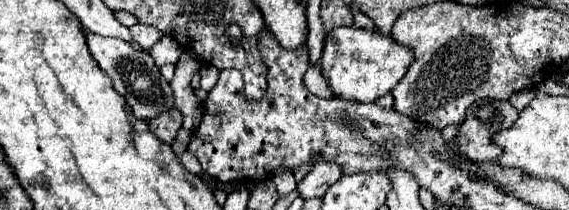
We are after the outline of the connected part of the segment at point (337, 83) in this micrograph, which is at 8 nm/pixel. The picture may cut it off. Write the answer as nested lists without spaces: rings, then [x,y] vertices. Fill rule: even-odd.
[[[352,25],[336,27],[326,35],[320,67],[336,97],[358,103],[374,103],[378,97],[390,93],[400,83],[412,61],[414,51],[410,47],[400,45],[390,35],[382,35],[380,31],[360,29]]]

